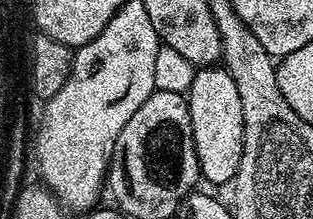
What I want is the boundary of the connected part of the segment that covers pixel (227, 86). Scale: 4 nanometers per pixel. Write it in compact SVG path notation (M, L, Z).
M202 66L195 71L185 98L188 114L192 118L192 138L201 179L210 184L229 185L240 170L244 150L244 110L240 106L236 82L232 82L225 67Z

